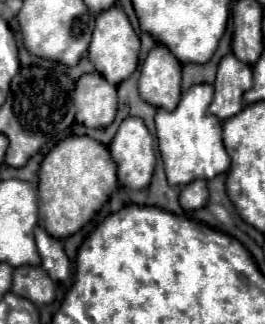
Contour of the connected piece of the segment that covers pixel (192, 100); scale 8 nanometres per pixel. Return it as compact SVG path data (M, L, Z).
M197 84L197 86L191 86L181 96L181 102L173 112L157 110L157 116L155 116L157 144L165 164L167 180L171 186L185 186L187 182L193 182L197 178L211 180L217 174L227 172L231 166L229 154L225 152L223 140L221 140L223 122L213 114L209 114L211 98L213 98L213 86Z

